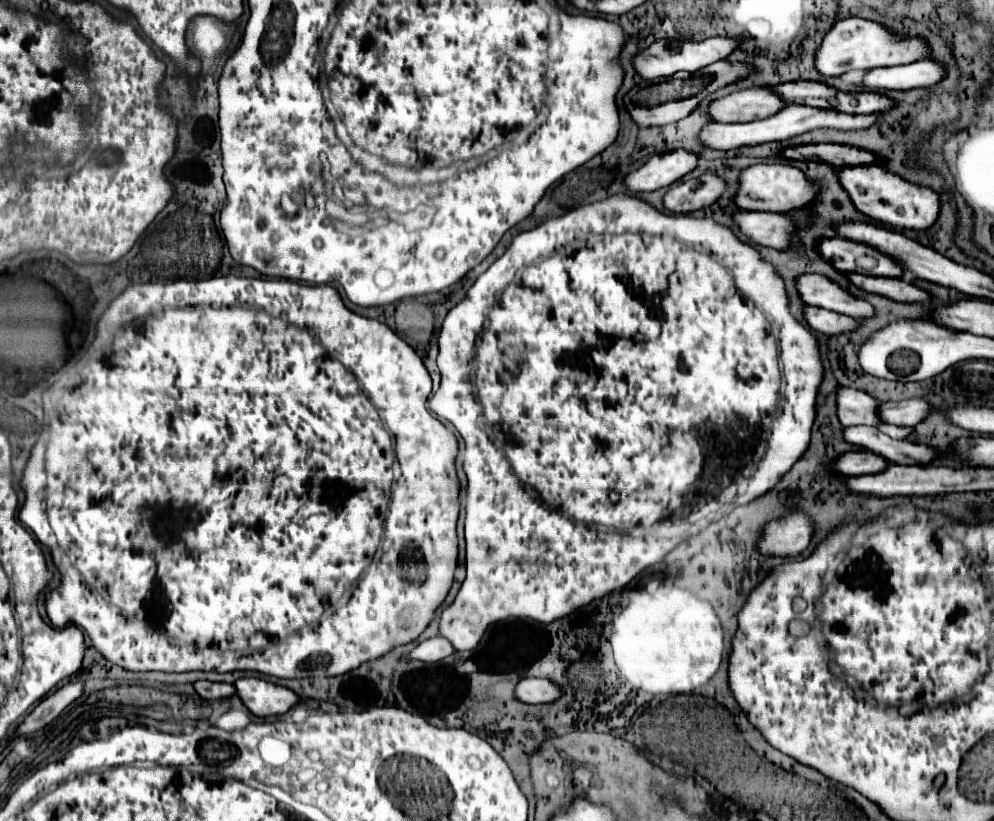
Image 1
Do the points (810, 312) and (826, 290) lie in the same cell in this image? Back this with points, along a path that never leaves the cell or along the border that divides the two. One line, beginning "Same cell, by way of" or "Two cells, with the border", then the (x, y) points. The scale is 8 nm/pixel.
Two cells, with the border (806, 305), (821, 307), (821, 309), (828, 309), (835, 313), (848, 315), (859, 322)

